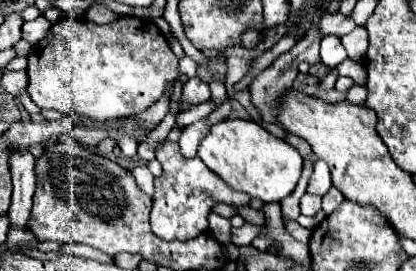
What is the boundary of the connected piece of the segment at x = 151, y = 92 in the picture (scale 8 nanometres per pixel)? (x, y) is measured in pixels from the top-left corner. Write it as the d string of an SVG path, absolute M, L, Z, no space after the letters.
M135 16L111 24L61 18L27 56L27 92L39 108L77 114L93 120L127 118L147 110L169 80L177 78L179 58L151 20Z

